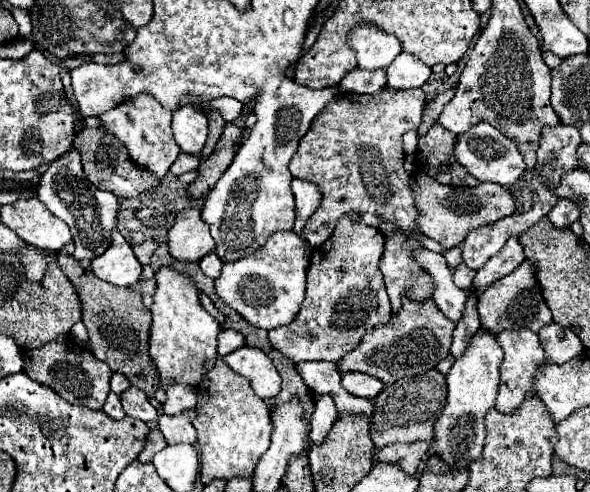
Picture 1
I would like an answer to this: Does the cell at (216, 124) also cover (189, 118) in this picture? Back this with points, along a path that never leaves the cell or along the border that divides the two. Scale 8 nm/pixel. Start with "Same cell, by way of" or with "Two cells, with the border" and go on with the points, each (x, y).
Two cells, with the border (201, 158), (204, 150), (204, 145), (206, 144), (207, 136), (209, 133), (209, 123), (207, 120), (207, 116)

